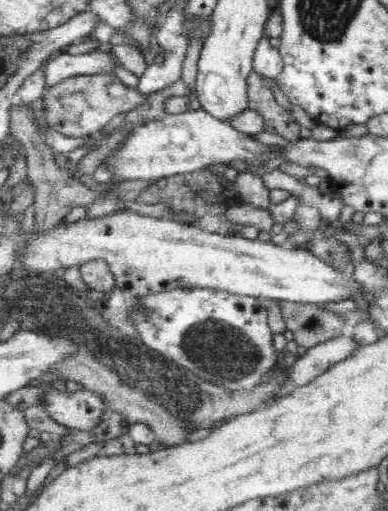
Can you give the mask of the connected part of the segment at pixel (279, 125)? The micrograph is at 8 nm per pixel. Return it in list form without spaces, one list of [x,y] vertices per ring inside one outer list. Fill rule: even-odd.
[[[253,71],[248,75],[248,102],[249,108],[262,118],[263,131],[274,133],[291,142],[297,141],[299,125],[290,115],[290,111],[274,102],[270,80]]]

